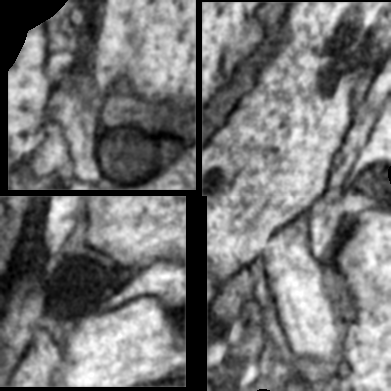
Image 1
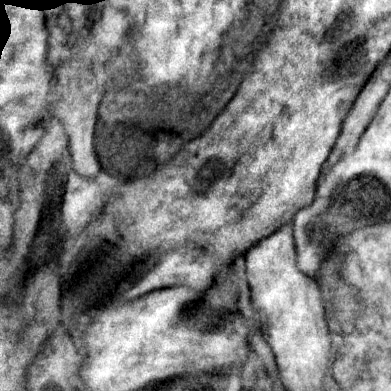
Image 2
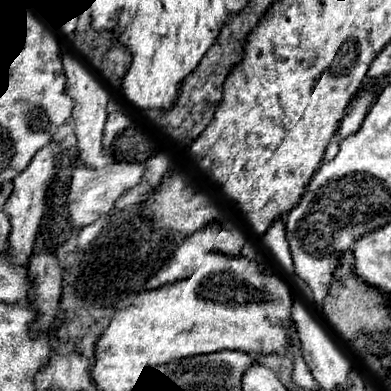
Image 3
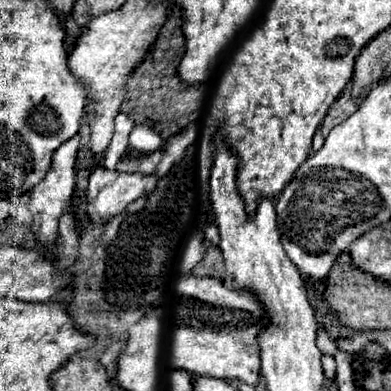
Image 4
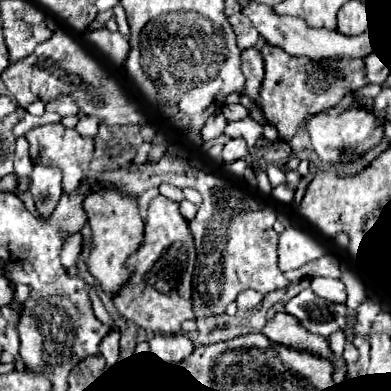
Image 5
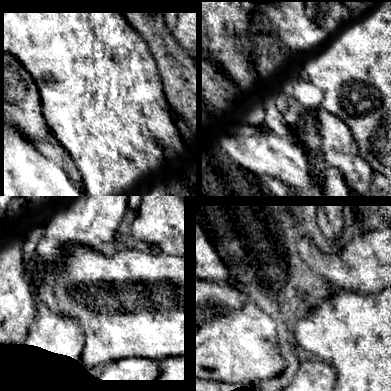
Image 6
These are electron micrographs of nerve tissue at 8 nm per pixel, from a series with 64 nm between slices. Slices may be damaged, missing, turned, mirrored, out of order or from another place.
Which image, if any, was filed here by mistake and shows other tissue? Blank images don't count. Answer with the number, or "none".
5

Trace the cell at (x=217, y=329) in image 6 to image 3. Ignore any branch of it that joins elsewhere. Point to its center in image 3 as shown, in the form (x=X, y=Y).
(x=208, y=303)

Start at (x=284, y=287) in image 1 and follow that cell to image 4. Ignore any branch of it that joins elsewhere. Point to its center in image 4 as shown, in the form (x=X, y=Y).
(x=255, y=261)

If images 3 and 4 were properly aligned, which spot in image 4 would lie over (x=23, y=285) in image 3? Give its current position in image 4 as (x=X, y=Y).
(x=41, y=286)

